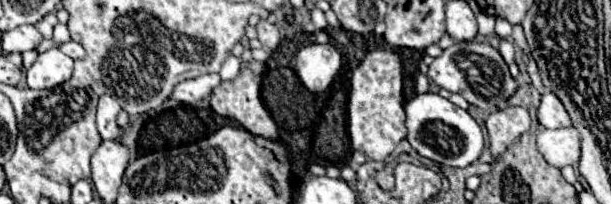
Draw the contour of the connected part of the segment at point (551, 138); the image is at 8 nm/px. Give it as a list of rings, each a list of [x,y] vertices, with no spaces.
[[[573,126],[541,130],[537,134],[537,146],[547,164],[559,170],[563,166],[575,166],[581,156],[581,136]]]

